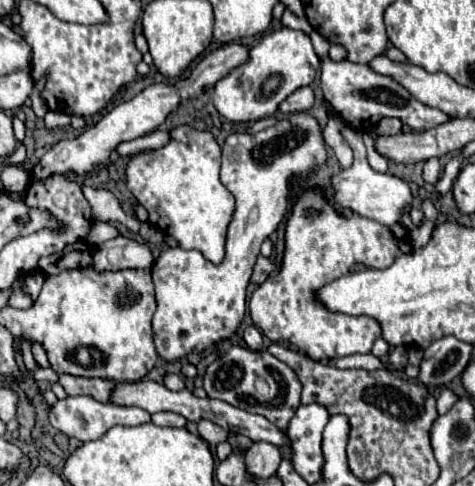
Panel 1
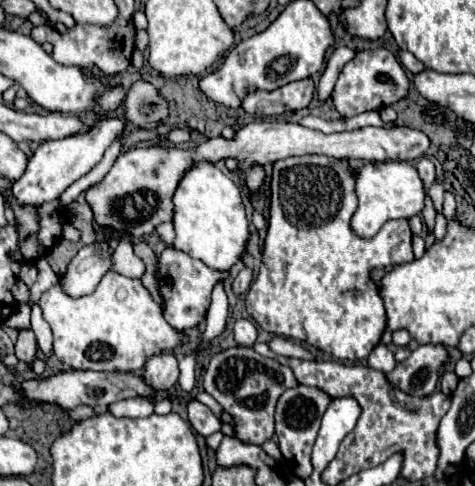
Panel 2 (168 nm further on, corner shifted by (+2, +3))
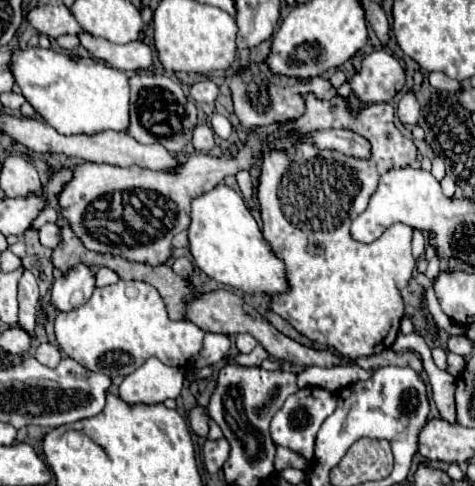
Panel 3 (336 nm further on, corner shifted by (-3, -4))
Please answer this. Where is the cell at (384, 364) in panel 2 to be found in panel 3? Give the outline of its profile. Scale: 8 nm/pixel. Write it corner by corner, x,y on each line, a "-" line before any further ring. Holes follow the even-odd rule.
338,365
332,369
324,369
324,367
306,367
304,371
300,371
296,375
298,379
298,387
322,387
328,389
332,393
336,393
340,387
348,387
350,383
368,379
372,375
372,371
364,371
356,365

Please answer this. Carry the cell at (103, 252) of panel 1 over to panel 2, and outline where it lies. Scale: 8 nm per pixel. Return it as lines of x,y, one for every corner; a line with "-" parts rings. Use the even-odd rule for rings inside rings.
109,242
87,244
71,260
67,272
61,276
61,284
69,296
85,296
97,288
107,270
111,270
111,264

